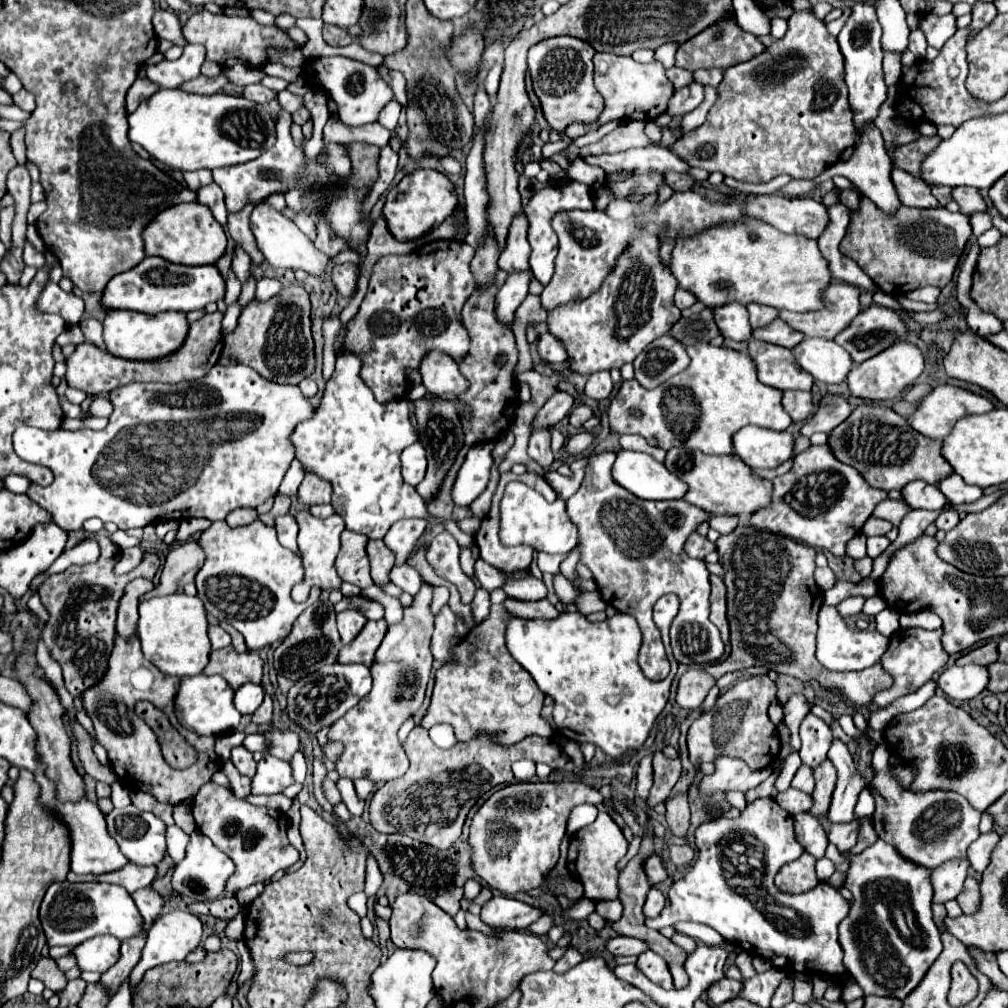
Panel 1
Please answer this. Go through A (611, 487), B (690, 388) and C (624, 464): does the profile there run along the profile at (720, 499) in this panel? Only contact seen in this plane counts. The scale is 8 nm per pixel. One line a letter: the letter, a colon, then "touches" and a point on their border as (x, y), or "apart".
A: touches (697, 506)
B: touches (699, 449)
C: touches (677, 477)

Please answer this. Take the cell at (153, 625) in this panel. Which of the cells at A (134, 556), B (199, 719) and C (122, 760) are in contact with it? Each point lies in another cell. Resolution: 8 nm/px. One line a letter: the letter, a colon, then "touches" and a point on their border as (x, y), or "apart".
A: apart
B: touches (191, 675)
C: touches (151, 661)

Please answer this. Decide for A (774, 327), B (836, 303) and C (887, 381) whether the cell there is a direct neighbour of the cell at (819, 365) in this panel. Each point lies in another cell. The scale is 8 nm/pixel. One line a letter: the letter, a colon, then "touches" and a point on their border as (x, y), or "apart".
A: touches (797, 344)
B: touches (819, 337)
C: touches (849, 372)

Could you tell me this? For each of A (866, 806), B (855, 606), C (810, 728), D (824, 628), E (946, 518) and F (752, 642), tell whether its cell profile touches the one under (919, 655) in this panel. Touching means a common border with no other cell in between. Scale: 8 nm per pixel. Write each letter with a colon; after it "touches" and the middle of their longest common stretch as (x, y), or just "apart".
A: apart
B: apart
C: apart
D: touches (886, 649)
E: apart
F: touches (888, 674)

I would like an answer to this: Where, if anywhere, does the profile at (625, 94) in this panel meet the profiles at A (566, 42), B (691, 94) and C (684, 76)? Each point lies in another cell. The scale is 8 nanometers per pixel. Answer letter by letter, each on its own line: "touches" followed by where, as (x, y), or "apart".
A: touches (597, 91)
B: touches (669, 100)
C: touches (669, 80)

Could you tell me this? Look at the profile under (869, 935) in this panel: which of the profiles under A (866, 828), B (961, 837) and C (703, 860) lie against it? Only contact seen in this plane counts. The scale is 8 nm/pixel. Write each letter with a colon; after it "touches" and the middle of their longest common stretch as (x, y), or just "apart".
A: touches (865, 848)
B: touches (903, 856)
C: touches (839, 940)

